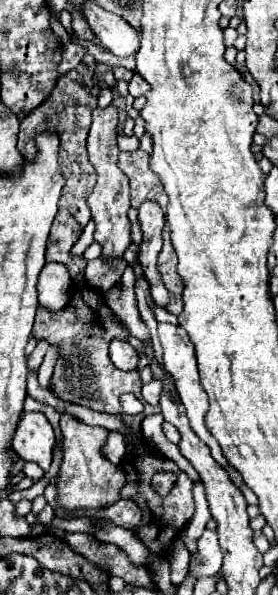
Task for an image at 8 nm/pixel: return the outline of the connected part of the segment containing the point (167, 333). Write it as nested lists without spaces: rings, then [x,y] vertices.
[[[160,323],[158,325],[158,335],[160,335],[160,343],[162,343],[162,351],[164,351],[164,369],[172,375],[174,385],[176,385],[176,393],[182,401],[182,405],[186,407],[186,415],[190,419],[190,427],[194,429],[194,433],[210,447],[210,453],[214,457],[216,463],[220,463],[222,467],[228,465],[228,461],[222,455],[220,445],[216,443],[216,439],[212,437],[212,433],[208,431],[206,423],[204,423],[204,415],[208,411],[208,395],[204,395],[204,389],[200,385],[200,377],[198,377],[198,367],[196,367],[196,355],[194,355],[194,347],[192,341],[188,339],[186,331],[180,325],[168,325],[168,323]]]

